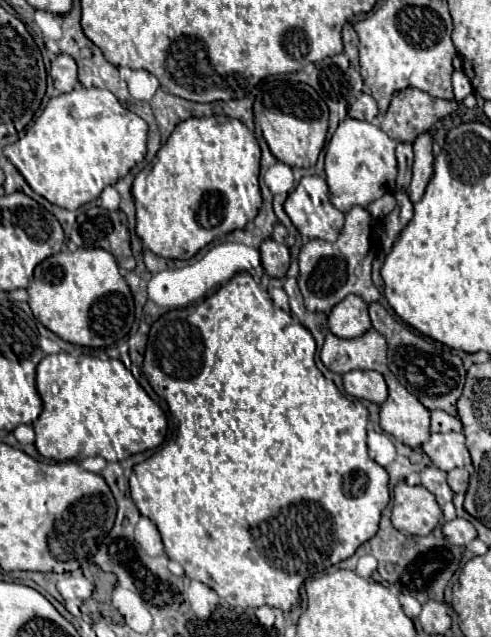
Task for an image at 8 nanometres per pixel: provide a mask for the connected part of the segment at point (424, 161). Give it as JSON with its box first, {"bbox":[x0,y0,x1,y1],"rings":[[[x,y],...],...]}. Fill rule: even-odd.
{"bbox":[409,133,433,203],"rings":[[[431,133],[419,135],[413,141],[413,149],[415,149],[415,163],[413,163],[413,181],[409,185],[409,199],[411,203],[417,203],[423,197],[423,191],[427,187],[427,183],[431,181],[433,175],[433,153],[431,153],[431,143],[433,137]]]}

